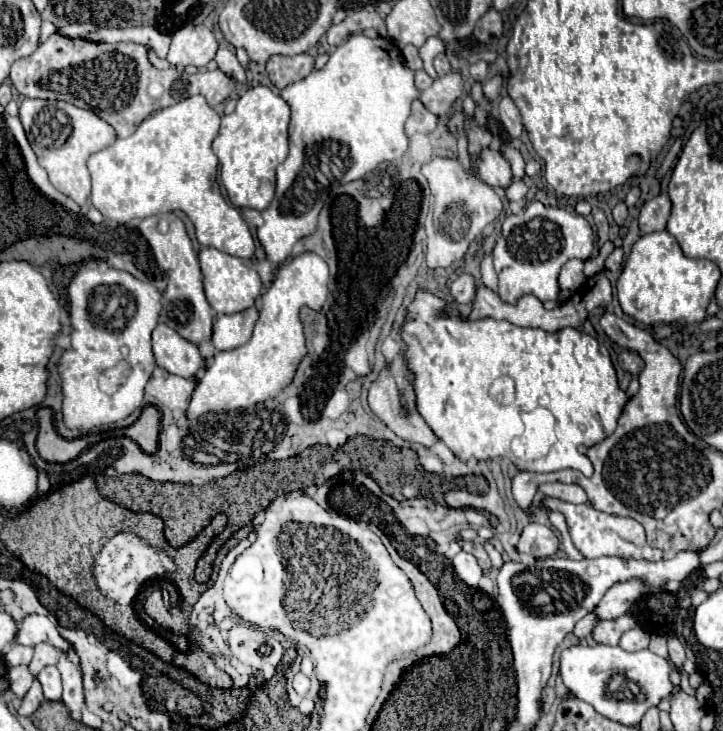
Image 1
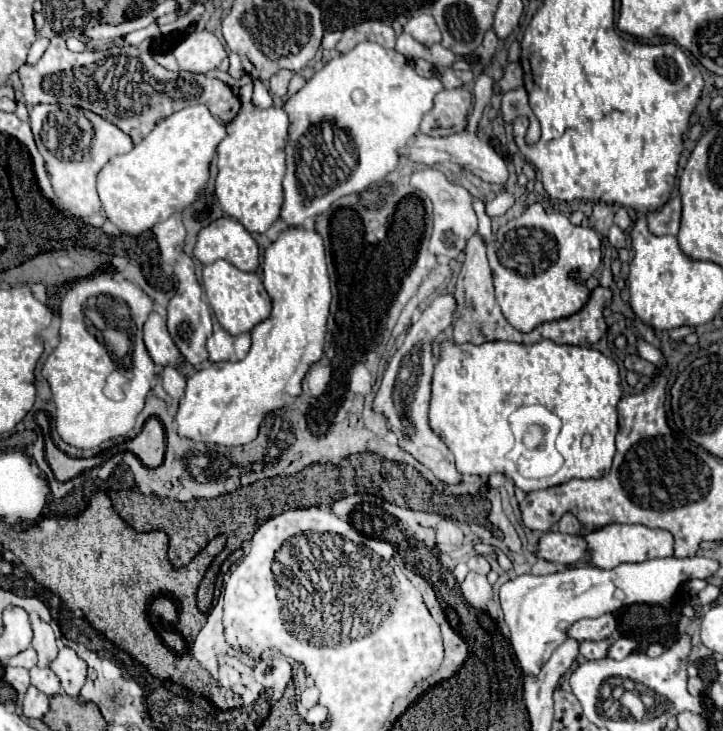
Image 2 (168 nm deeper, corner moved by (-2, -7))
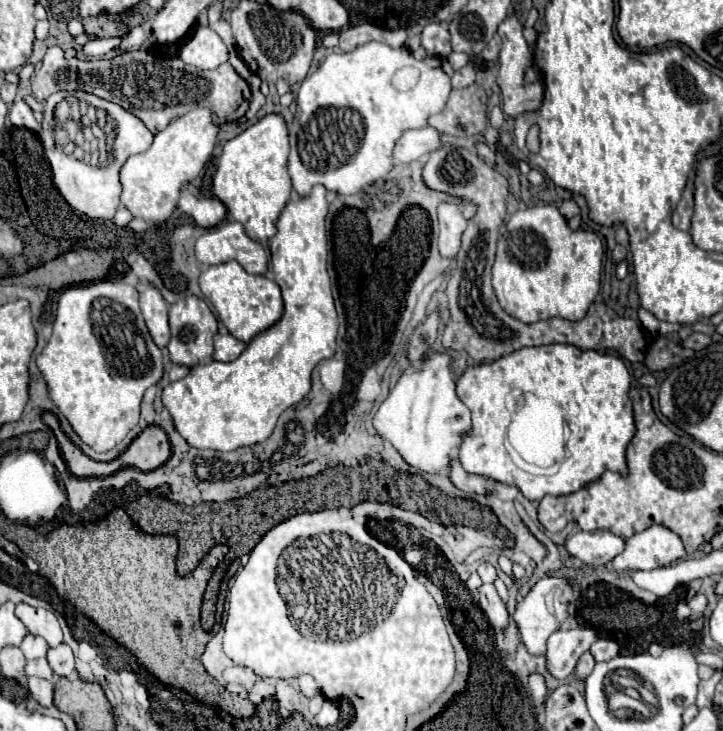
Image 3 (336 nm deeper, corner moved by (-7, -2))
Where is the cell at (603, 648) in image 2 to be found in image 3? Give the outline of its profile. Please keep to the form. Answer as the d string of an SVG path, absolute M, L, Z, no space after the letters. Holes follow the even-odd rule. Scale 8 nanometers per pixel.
M585 652L585 654L579 658L579 662L577 662L575 678L577 678L577 680L585 680L585 678L591 674L591 668L593 668L593 666L595 666L593 656L591 656L589 652Z

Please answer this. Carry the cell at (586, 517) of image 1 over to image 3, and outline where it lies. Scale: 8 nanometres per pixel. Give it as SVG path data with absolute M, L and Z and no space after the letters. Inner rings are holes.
M659 524L633 534L625 542L625 550L613 560L617 572L651 570L687 558L679 536Z

